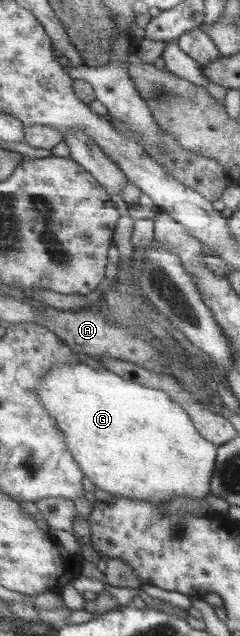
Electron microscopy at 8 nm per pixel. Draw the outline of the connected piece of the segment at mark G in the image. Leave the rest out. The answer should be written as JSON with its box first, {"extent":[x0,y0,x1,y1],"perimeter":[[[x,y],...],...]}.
{"extent":[37,364,217,504],"perimeter":[[[62,364],[42,377],[37,396],[58,420],[85,476],[110,495],[162,504],[174,496],[194,500],[210,494],[217,446],[200,436],[168,392],[128,382],[108,369]]]}

